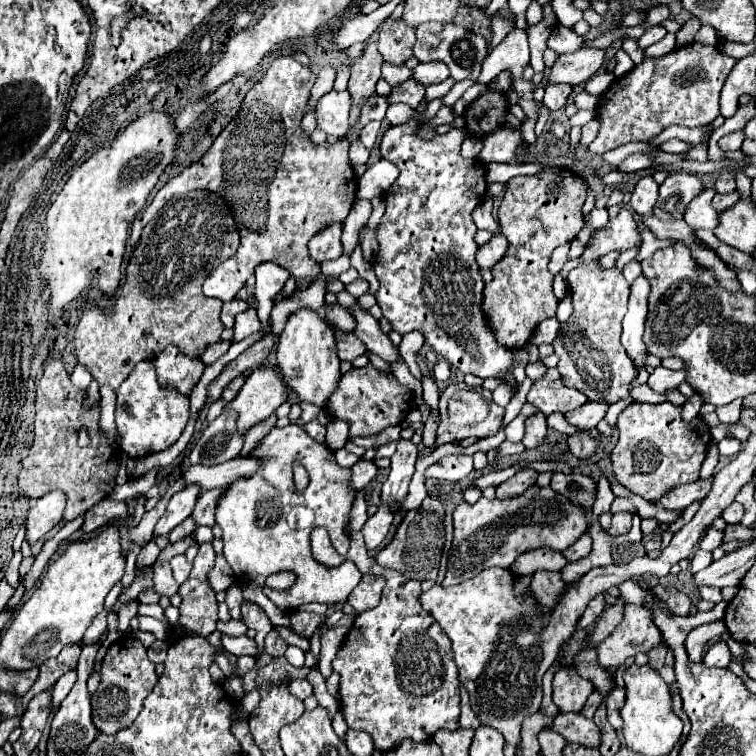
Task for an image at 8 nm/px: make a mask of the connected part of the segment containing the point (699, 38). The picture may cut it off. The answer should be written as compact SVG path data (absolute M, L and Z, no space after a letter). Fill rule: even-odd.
M703 25L703 27L699 29L699 33L695 35L695 43L699 43L699 45L713 45L713 47L717 47L717 33L713 31L713 27Z

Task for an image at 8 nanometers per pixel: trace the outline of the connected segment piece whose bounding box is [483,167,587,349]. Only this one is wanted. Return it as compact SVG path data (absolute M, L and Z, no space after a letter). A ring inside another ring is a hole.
M543 169L535 175L519 175L513 177L507 183L503 201L499 205L499 225L501 225L501 233L507 237L509 241L509 251L507 255L491 269L493 271L493 281L485 285L485 299L483 299L483 307L485 307L485 315L489 315L489 323L493 323L493 329L497 331L497 341L503 347L509 349L519 349L523 345L527 345L531 333L535 331L535 327L547 319L547 317L555 317L557 311L557 297L553 295L554 275L548 269L549 259L555 247L571 243L577 233L583 229L583 215L581 215L581 207L587 199L587 183L583 179L581 173L577 173L575 177L559 177L557 169Z

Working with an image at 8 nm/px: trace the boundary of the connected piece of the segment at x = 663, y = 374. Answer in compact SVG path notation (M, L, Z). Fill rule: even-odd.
M657 367L653 369L651 377L649 377L649 387L657 393L663 393L667 389L675 389L679 387L683 381L687 381L687 373L685 370L671 371L671 369L665 369L665 367Z

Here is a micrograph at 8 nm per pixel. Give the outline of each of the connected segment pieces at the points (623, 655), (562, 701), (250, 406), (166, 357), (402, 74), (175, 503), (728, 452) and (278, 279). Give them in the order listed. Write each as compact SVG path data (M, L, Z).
M627 605L625 609L625 619L613 631L613 637L605 639L597 651L599 661L607 669L623 667L637 653L649 653L657 645L665 645L649 609L637 605Z
M573 665L561 667L553 677L553 703L563 713L577 713L593 693L593 683L583 679Z
M261 367L253 371L239 395L225 403L225 411L237 413L237 431L245 435L253 425L265 421L275 409L287 401L287 387L275 369Z
M167 347L157 359L157 377L161 379L161 385L169 383L171 387L177 387L177 391L189 395L193 387L199 383L205 363L201 359L191 359L183 355L177 347Z
M383 67L383 79L389 85L401 85L411 77L409 67Z
M195 483L185 485L181 491L177 491L171 497L163 517L159 519L159 523L155 527L155 535L167 535L173 527L177 527L183 519L187 519L193 513L195 501L199 499L199 495L201 495L201 487Z
M727 437L727 439L719 441L717 447L719 447L719 453L721 453L723 457L731 457L731 455L737 455L737 453L739 453L741 441L735 439L735 437Z
M261 263L255 269L255 299L257 299L257 313L261 323L265 325L269 321L269 313L273 309L273 297L283 289L285 281L291 277L291 273L277 265L277 263Z

